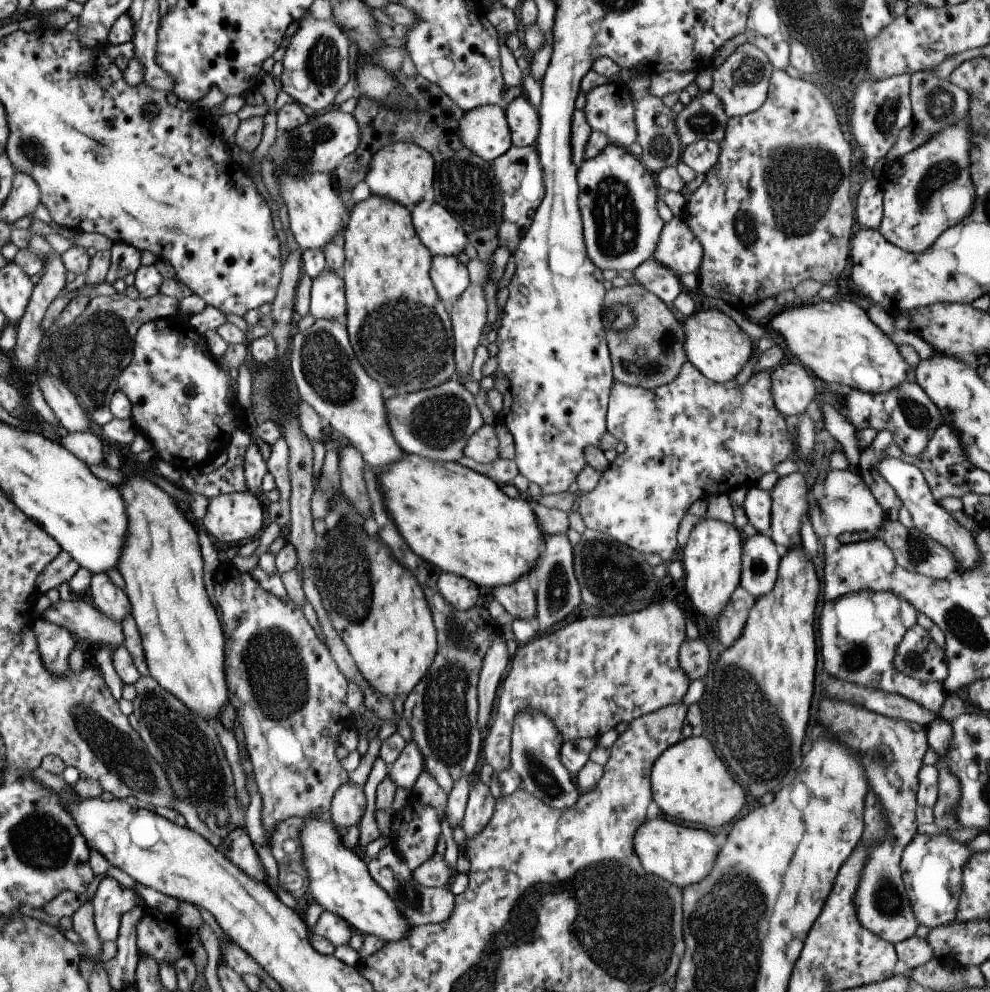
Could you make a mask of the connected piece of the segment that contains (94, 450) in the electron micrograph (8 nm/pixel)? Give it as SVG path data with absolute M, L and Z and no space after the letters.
M91 431L68 432L57 441L85 464L104 464L106 445Z

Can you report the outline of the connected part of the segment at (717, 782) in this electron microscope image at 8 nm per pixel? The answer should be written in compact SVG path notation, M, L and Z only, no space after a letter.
M701 735L681 738L674 745L667 747L653 761L648 775L650 776L652 800L657 803L661 813L673 820L681 820L681 822L689 822L689 824L713 830L713 828L719 828L719 826L731 822L745 804L745 798L743 798L745 794L743 794L741 786L729 776L723 762L715 756L711 744Z

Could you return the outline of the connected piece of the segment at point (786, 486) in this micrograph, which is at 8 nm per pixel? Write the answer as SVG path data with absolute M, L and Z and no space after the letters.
M799 471L792 472L784 477L778 477L775 484L770 490L770 503L771 503L771 515L770 515L770 527L767 530L768 537L777 544L777 546L783 546L786 550L791 547L799 546L799 518L806 514L811 508L809 500L805 496L807 488L805 488L805 482L803 476Z

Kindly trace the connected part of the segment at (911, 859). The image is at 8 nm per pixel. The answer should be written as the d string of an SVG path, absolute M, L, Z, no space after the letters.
M915 833L900 856L900 874L915 920L925 928L935 928L956 918L962 889L962 868L973 856L966 843L943 833L927 836Z

